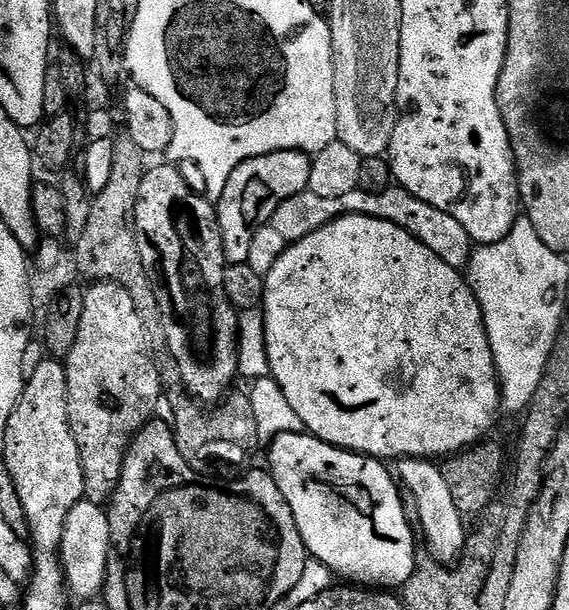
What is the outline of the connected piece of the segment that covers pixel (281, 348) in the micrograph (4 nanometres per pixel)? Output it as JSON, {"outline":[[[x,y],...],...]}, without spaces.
{"outline":[[[348,213],[313,231],[313,235],[305,235],[305,239],[290,242],[281,259],[273,263],[273,271],[266,275],[261,308],[271,377],[279,384],[278,392],[283,393],[289,407],[297,411],[304,430],[313,437],[320,437],[325,443],[376,459],[446,459],[480,444],[490,434],[487,432],[499,421],[503,404],[499,371],[495,366],[495,356],[491,350],[489,335],[485,331],[483,309],[477,303],[477,295],[473,295],[471,284],[460,270],[449,267],[449,263],[445,263],[433,250],[425,247],[425,243],[421,243],[409,231],[397,227],[397,223]]]}

